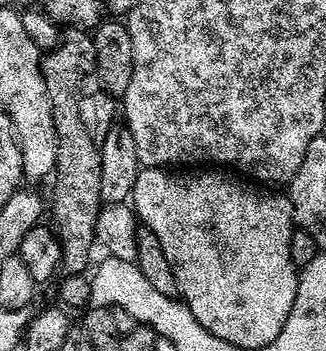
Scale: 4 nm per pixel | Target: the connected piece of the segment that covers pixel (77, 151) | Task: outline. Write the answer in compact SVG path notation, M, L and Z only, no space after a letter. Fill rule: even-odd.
M66 28L61 31L58 39L58 45L52 50L45 51L41 55L40 61L42 63L42 75L46 81L46 87L48 88L48 100L52 104L52 120L54 121L54 127L56 128L56 142L58 147L56 148L56 164L54 165L54 172L52 175L52 183L54 182L54 195L48 198L48 214L54 217L52 221L52 229L58 236L58 243L62 245L62 265L61 269L69 274L83 273L91 265L90 262L90 249L96 246L95 234L97 232L97 216L99 210L102 209L104 203L100 196L100 152L102 151L102 145L104 144L104 136L108 136L110 127L115 125L116 118L114 118L114 110L116 114L116 102L106 89L102 86L102 81L98 75L98 69L96 68L96 48L94 47L94 39L85 29L79 28Z

